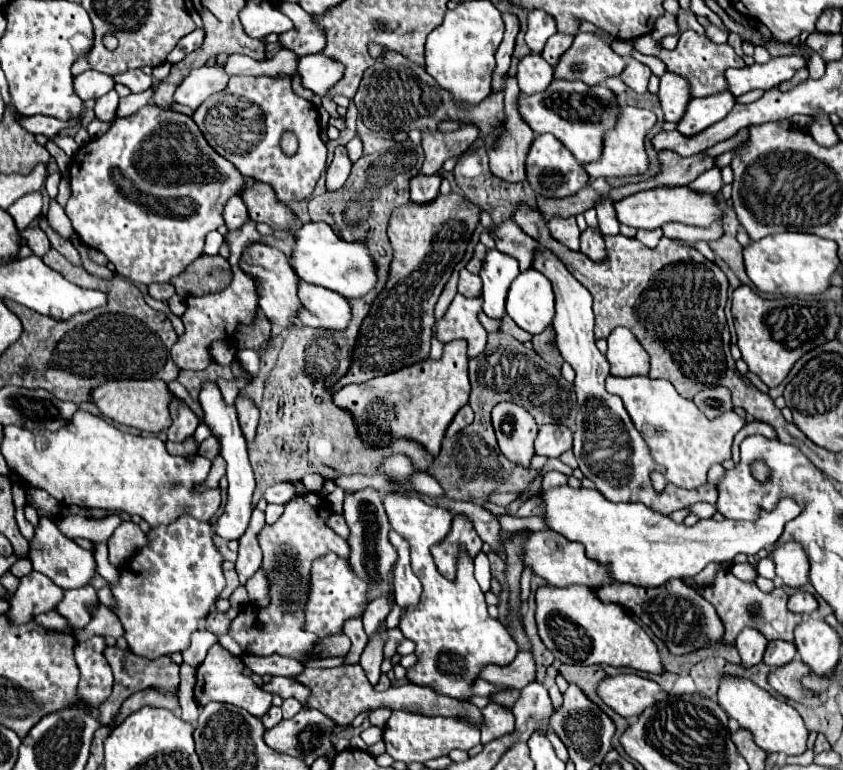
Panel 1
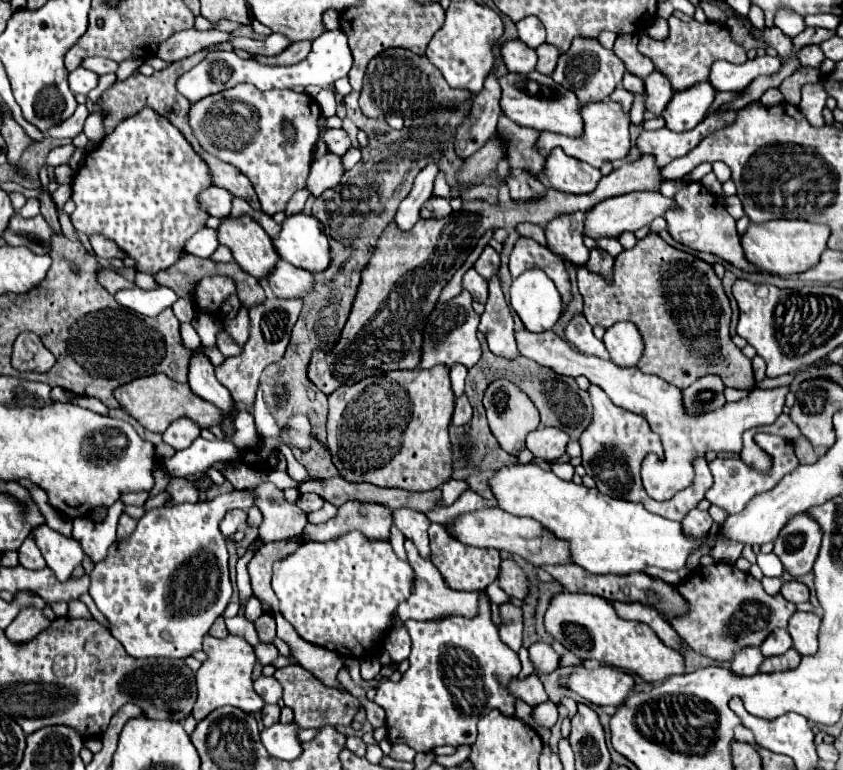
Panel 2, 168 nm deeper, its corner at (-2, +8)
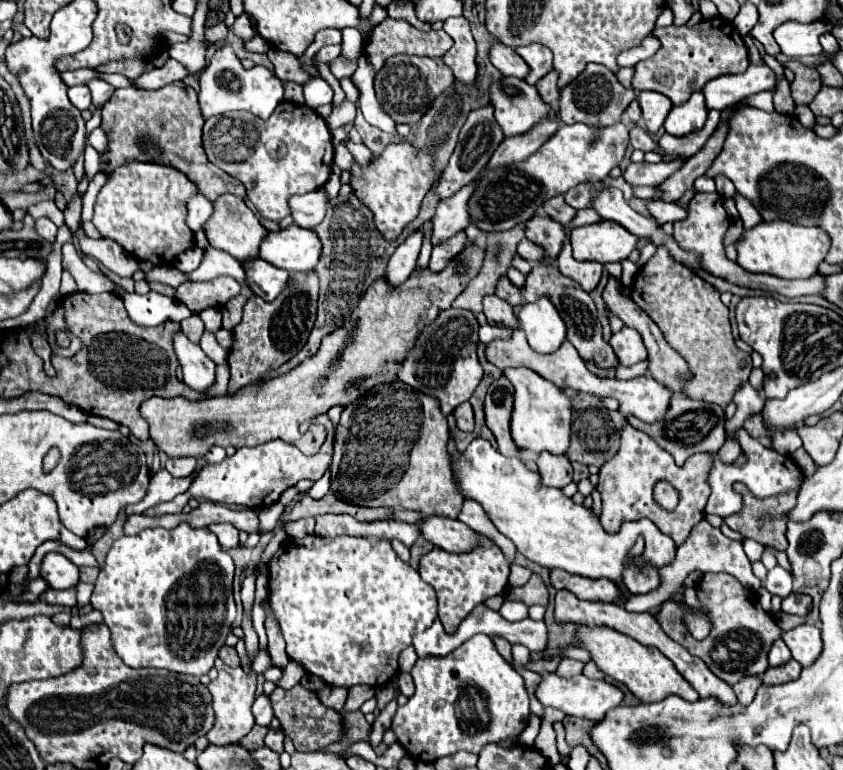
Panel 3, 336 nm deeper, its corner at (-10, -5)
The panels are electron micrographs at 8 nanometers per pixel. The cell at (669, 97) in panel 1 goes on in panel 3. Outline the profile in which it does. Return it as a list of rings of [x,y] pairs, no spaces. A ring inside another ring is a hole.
[[[640,92],[638,104],[642,108],[642,118],[646,122],[648,132],[658,132],[658,128],[664,124],[664,118],[672,108],[672,102],[668,102],[666,96],[656,92]]]

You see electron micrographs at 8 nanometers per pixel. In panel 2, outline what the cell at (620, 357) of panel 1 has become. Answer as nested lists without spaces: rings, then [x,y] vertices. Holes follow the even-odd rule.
[[[622,321],[612,325],[610,329],[606,329],[602,341],[610,353],[610,359],[620,367],[638,365],[644,353],[644,339],[632,321]]]

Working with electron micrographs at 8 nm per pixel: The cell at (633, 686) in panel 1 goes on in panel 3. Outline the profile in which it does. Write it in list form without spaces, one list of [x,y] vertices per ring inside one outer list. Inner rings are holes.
[[[546,674],[540,680],[540,684],[534,688],[534,694],[544,706],[552,706],[570,716],[582,716],[594,722],[598,722],[598,718],[604,718],[604,712],[620,706],[624,698],[624,694],[616,686],[608,684],[606,680],[590,680],[584,674],[572,676],[572,678],[562,678],[558,674]]]

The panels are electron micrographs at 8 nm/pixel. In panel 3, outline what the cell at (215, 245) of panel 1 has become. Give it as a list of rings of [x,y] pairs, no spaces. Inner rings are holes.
[[[188,248],[184,254],[176,256],[172,266],[184,274],[190,274],[192,270],[196,270],[200,266],[200,262],[202,262],[202,248]]]

